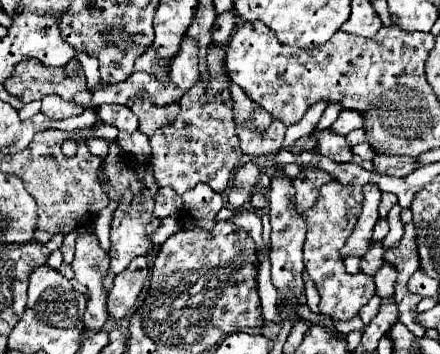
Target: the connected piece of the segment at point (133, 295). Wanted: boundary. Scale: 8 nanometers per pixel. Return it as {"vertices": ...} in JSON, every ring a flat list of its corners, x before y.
{"vertices":[[139,256,131,260,131,264,123,272,115,276,113,288,109,290,109,300,107,300,107,310,111,318,123,320,129,316,131,308,137,302,139,292,143,290,147,274,149,274,149,262,147,258]]}

